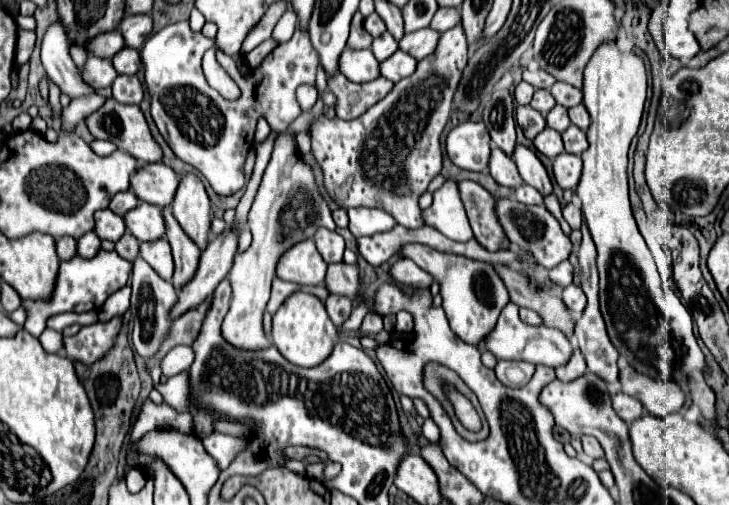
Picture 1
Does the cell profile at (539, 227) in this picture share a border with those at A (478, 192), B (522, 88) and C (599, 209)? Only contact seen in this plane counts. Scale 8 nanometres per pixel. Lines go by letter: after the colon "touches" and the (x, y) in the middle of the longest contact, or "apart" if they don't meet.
A: touches (500, 222)
B: apart
C: apart

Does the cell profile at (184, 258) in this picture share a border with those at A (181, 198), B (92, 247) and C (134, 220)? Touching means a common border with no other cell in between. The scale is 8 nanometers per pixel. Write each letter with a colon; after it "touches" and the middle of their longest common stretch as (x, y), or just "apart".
A: touches (183, 229)
B: apart
C: touches (164, 221)

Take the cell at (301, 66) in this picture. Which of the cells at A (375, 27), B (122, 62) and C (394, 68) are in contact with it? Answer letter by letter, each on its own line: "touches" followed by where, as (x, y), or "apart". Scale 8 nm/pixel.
A: apart
B: touches (140, 58)
C: apart

